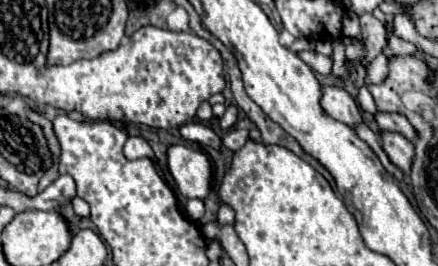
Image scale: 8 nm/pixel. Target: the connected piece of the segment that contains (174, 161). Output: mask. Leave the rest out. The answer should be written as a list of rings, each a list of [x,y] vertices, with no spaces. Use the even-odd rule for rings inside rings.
[[[187,144],[168,148],[168,168],[178,190],[186,198],[206,198],[210,194],[212,164],[204,152]]]

